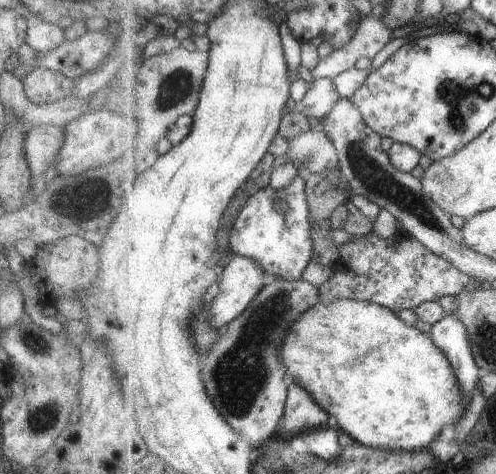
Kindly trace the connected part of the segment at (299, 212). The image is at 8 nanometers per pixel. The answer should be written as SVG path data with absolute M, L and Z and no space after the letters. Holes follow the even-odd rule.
M300 175L284 189L274 190L272 186L268 186L254 193L231 229L231 248L238 255L252 258L270 275L281 276L282 279L291 282L303 279L305 271L314 262L316 255L307 185L307 178ZM278 202L287 204L286 213L276 210Z

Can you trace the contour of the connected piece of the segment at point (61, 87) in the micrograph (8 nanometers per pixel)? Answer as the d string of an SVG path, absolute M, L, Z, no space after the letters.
M43 67L33 68L24 78L25 96L34 103L48 103L70 96L74 80Z

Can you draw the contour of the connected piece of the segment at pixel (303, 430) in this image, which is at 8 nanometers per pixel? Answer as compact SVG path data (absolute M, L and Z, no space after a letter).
M292 382L285 412L285 418L276 438L291 440L300 435L328 429L329 412L308 390L305 390L305 387L301 386L301 383Z

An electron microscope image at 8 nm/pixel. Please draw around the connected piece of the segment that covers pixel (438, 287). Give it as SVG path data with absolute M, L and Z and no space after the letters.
M399 231L392 240L370 232L342 246L339 252L342 258L335 276L321 287L321 300L326 303L346 297L384 304L392 311L400 312L416 309L427 301L439 302L440 298L448 295L458 298L470 284L480 282L403 231Z

